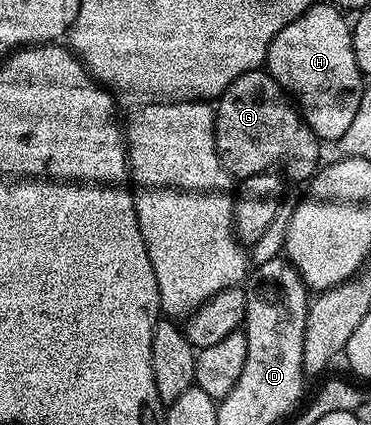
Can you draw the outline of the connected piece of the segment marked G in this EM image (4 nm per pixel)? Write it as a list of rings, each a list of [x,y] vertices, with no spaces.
[[[265,70],[240,74],[224,90],[214,110],[214,133],[220,162],[235,178],[269,172],[283,164],[287,177],[306,182],[320,167],[323,145],[318,135],[307,126],[291,97]]]

